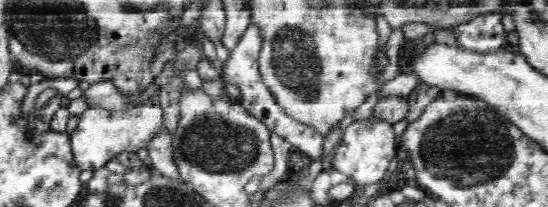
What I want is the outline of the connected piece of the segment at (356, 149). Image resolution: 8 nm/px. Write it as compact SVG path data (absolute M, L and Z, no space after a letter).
M374 117L352 121L343 132L341 144L337 147L331 158L331 163L338 173L356 180L360 186L364 184L378 184L385 180L389 164L392 158L397 156L397 150L401 148L398 139L394 135L392 125L386 121L374 120Z

